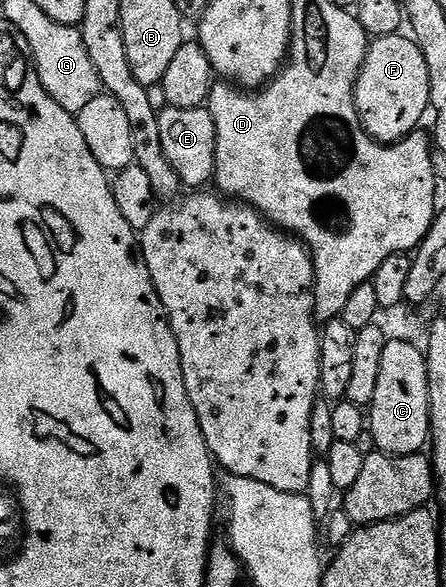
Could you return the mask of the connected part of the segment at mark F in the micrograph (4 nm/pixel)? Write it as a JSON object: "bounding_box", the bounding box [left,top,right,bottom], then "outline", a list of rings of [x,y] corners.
{"bounding_box":[355,33,430,143],"outline":[[[400,33],[375,39],[368,46],[359,80],[355,83],[355,107],[359,110],[359,120],[363,123],[364,129],[379,143],[397,143],[420,126],[419,122],[422,121],[423,114],[428,114],[430,106],[429,69],[414,38]]]}

